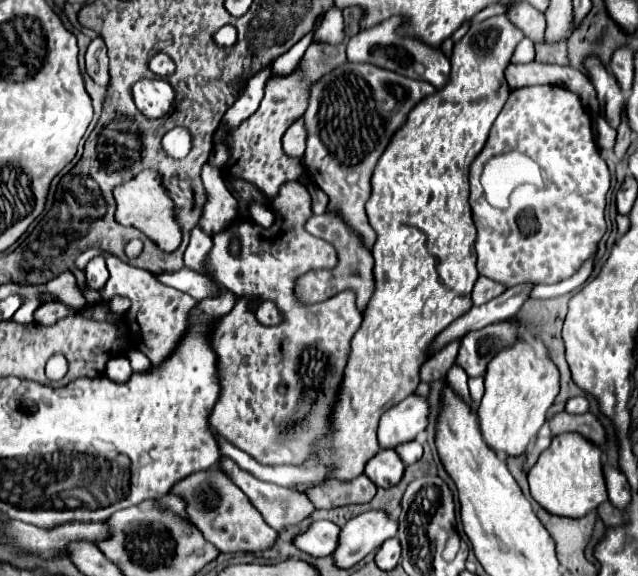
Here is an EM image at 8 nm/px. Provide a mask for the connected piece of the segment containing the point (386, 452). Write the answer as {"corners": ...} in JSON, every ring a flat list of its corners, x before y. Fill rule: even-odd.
{"corners":[[381,449,375,457,371,457,365,465,365,475,377,485,377,487,393,487,401,481,405,471,403,461,395,453,395,449]]}

